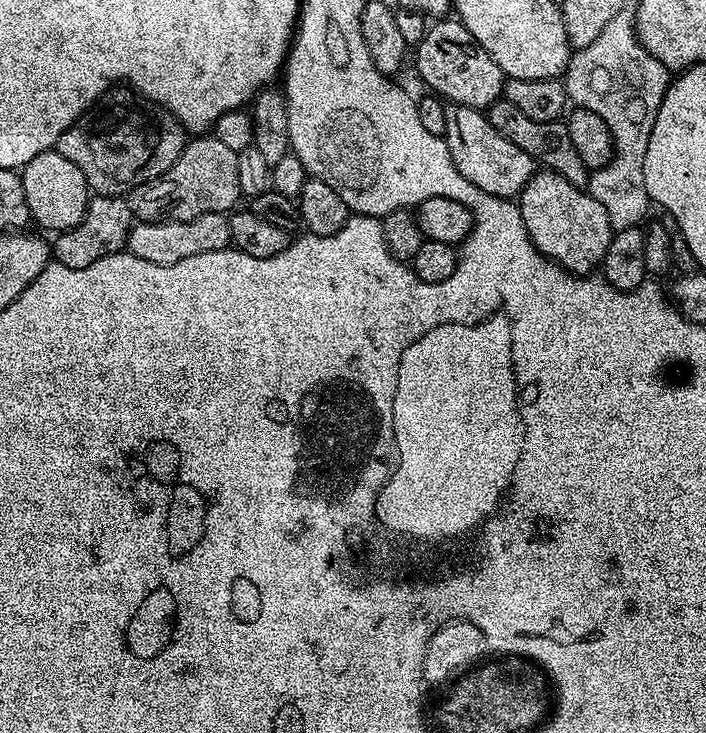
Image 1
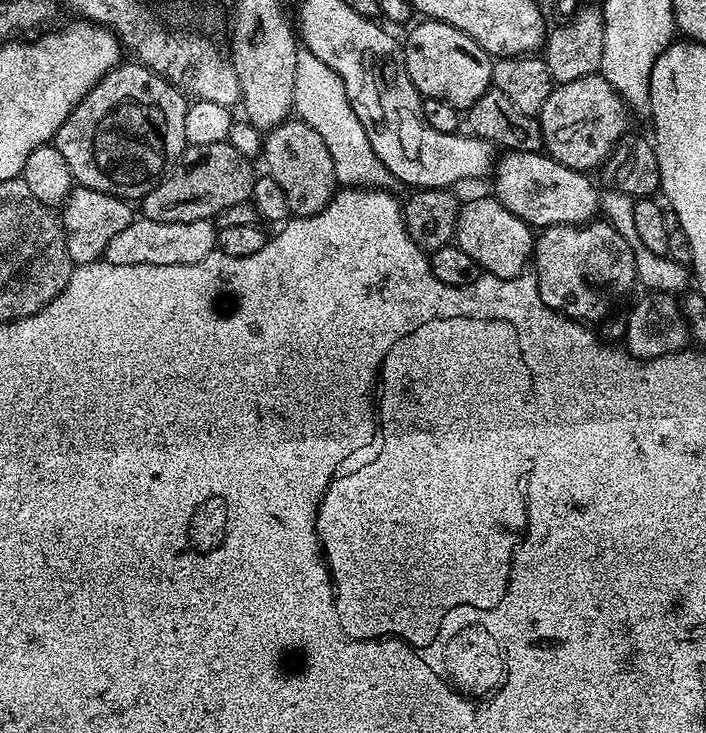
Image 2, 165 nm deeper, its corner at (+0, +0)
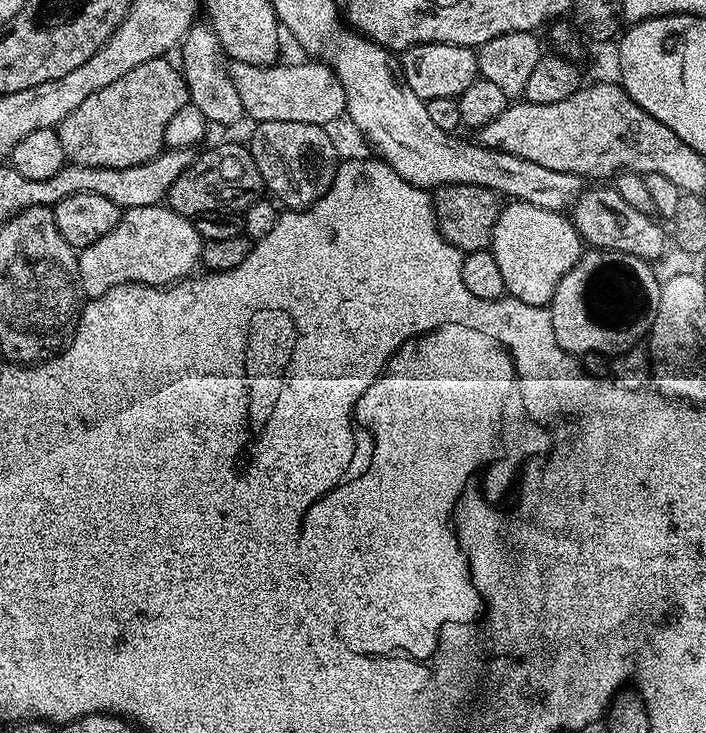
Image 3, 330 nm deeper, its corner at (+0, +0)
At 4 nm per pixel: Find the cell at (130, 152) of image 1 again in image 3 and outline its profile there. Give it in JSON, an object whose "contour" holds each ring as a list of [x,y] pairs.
{"contour":[[[168,58],[142,62],[142,66],[134,66],[134,70],[122,74],[122,78],[114,78],[110,86],[102,86],[102,90],[90,94],[90,98],[86,98],[86,102],[82,102],[74,114],[66,114],[64,121],[58,125],[65,161],[95,168],[125,168],[150,162],[150,158],[165,151],[166,122],[170,122],[174,113],[182,110],[182,106],[187,103],[187,82],[175,63],[172,65]]]}

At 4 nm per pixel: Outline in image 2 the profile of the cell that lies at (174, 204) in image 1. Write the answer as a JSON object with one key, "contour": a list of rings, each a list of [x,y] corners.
{"contour":[[[227,140],[222,142],[210,142],[210,146],[188,145],[184,153],[180,155],[179,160],[168,169],[161,180],[145,194],[139,201],[138,208],[142,211],[143,219],[153,220],[154,222],[194,222],[195,220],[212,220],[219,216],[222,210],[230,206],[238,206],[238,202],[251,200],[254,182],[257,173],[252,172],[253,161],[238,152],[228,143]]]}

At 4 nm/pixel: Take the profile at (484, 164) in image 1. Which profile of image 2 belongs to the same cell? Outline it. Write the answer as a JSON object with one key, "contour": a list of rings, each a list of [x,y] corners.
{"contour":[[[510,152],[495,161],[494,195],[510,214],[518,214],[522,222],[536,230],[555,224],[586,224],[597,219],[600,212],[601,189],[592,185],[592,176],[562,166],[553,156],[538,152]]]}

